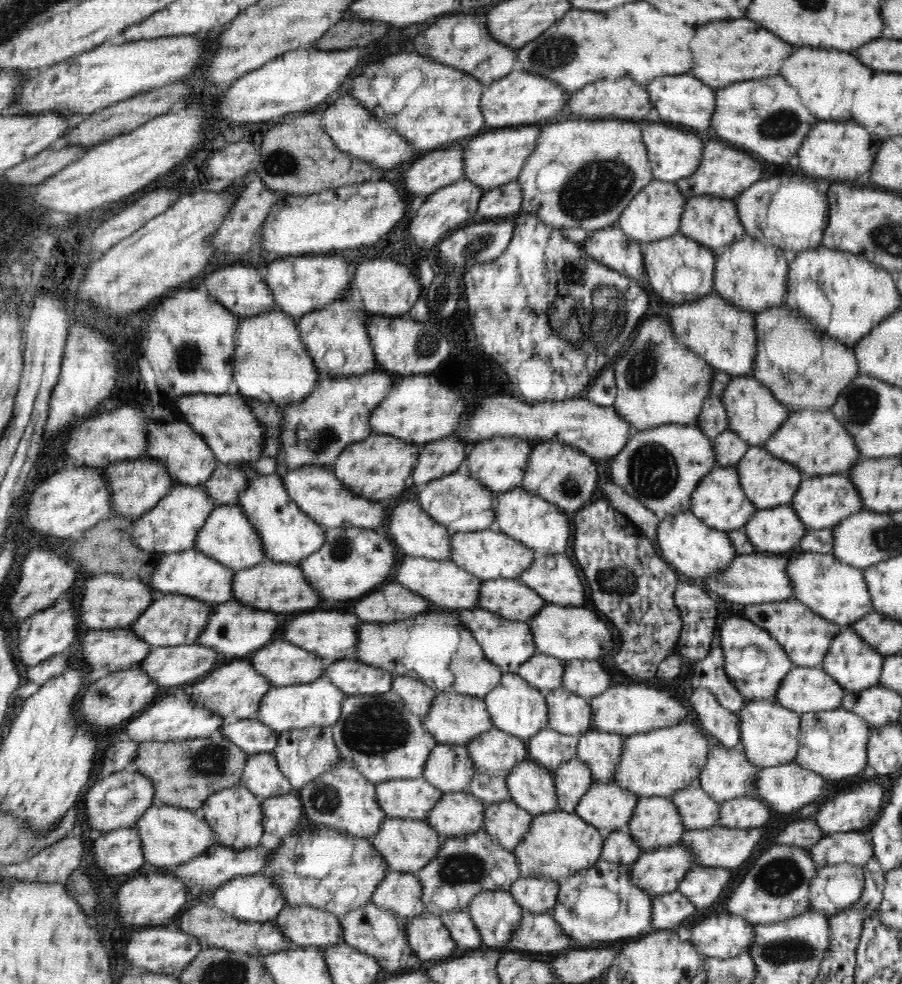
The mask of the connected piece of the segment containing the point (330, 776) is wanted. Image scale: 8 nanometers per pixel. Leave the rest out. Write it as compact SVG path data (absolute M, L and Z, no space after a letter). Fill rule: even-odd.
M350 759L340 760L340 764L336 764L317 781L306 784L298 796L308 820L319 825L326 824L357 839L372 840L380 832L380 824L386 818L376 801L376 786L368 782Z

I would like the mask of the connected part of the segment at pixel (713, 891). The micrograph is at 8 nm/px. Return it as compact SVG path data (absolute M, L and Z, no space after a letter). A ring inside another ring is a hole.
M694 866L679 882L679 890L694 907L704 910L722 896L732 880L730 869Z

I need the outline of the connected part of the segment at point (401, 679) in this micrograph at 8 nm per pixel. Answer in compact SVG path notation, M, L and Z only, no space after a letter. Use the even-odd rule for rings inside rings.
M393 676L392 691L403 703L420 718L424 718L431 707L432 699L437 691L418 679L405 676Z

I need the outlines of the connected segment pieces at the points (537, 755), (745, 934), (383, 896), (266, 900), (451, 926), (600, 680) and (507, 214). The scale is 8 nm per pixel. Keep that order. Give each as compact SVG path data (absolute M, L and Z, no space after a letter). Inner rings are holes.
M549 726L527 740L527 756L551 772L560 764L577 756L577 746L581 735L564 735Z
M722 914L704 918L692 928L689 941L705 958L726 960L748 951L753 939L753 925L738 916Z
M388 871L371 894L371 903L402 920L410 920L428 913L422 891L423 886L416 873Z
M254 874L237 876L225 882L214 891L210 904L232 919L256 923L275 920L286 906L286 901L284 901L280 889L269 878L261 874Z
M466 910L445 913L440 918L458 948L478 948L480 946L480 933Z
M597 660L563 661L561 686L576 696L589 699L601 695L610 685L610 673Z
M517 181L485 191L478 203L477 219L512 219L520 214L522 199L522 191Z

